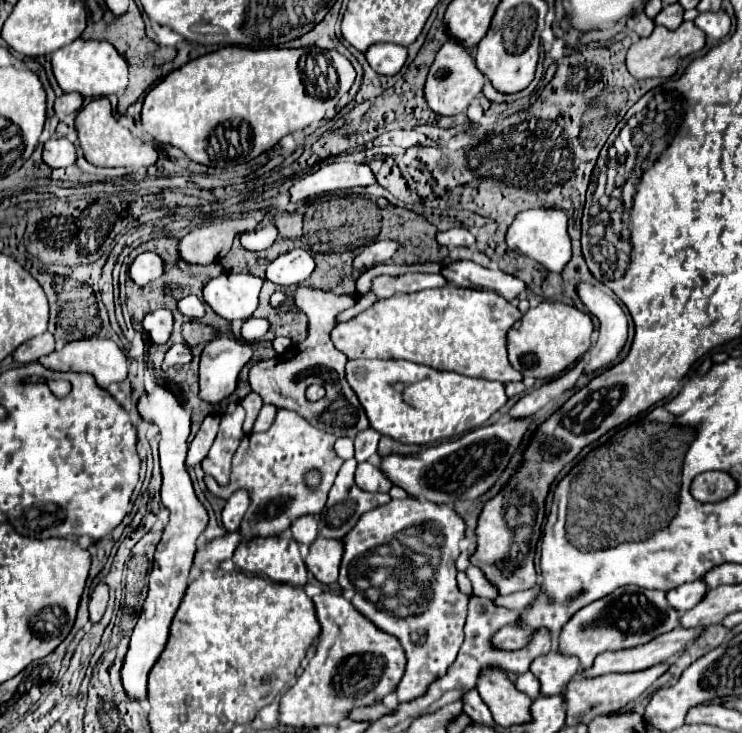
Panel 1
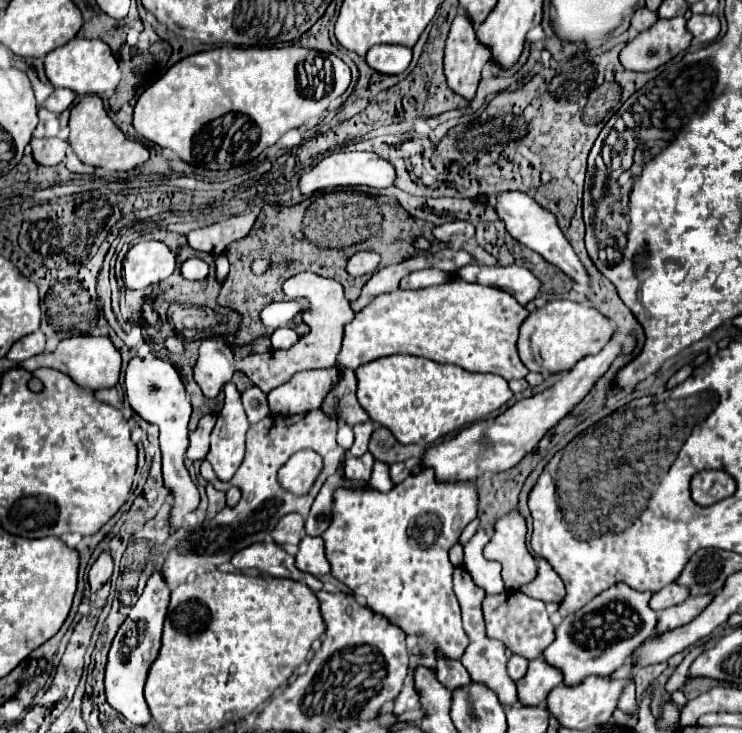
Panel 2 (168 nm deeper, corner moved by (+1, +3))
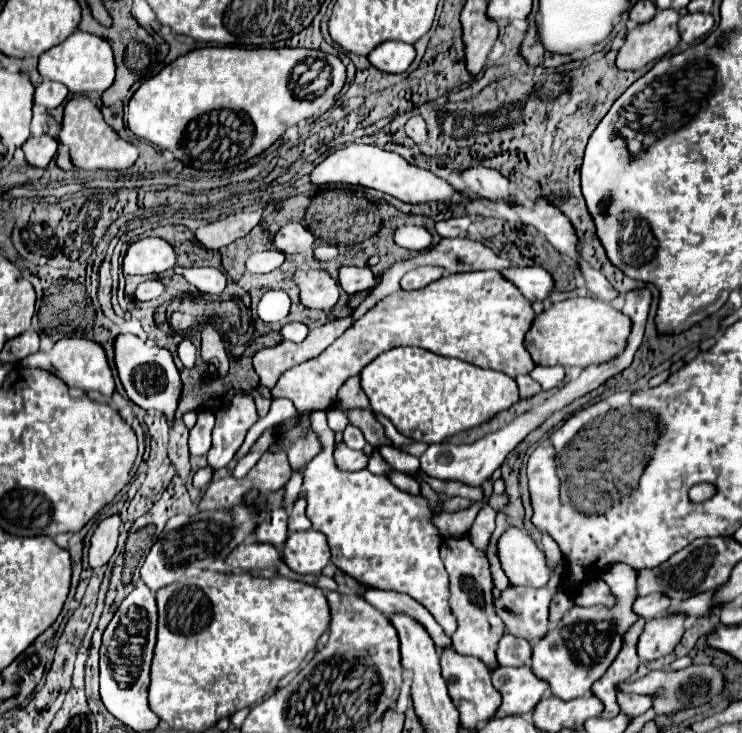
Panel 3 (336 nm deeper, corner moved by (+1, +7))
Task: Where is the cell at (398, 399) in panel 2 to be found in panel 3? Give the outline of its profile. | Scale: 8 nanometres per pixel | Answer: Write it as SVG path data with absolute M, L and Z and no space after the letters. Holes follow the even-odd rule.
M393 348L379 354L371 364L363 368L361 386L369 396L373 412L387 416L401 434L425 444L435 444L457 432L479 426L495 414L511 408L519 400L519 390L511 376L497 370L485 370L457 358L439 356L421 348Z

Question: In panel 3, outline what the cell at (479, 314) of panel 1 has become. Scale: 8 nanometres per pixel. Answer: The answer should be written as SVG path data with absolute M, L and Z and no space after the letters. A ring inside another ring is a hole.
M475 270L465 274L441 276L433 284L421 290L399 290L385 300L379 300L363 318L353 322L345 334L341 334L325 352L289 368L275 388L273 398L285 396L293 400L297 416L275 426L277 432L299 424L307 410L333 408L337 402L337 390L341 384L357 376L371 360L381 352L395 346L419 346L435 354L449 358L461 358L463 362L501 370L511 378L529 374L535 368L533 358L525 348L525 334L535 320L531 302L525 300L521 290L505 280L499 270Z

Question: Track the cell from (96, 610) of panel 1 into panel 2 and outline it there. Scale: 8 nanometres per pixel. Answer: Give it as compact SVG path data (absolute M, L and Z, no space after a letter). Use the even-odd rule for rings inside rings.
M101 554L99 560L89 570L89 586L91 586L91 592L93 594L99 592L101 586L105 582L109 582L111 574L113 574L113 560L111 560L109 554Z

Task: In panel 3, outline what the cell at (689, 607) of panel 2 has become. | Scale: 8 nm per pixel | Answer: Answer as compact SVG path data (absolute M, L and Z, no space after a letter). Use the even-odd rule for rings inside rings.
M675 614L649 620L637 642L639 660L651 662L671 654L685 632L683 624L685 624L685 616L675 616Z

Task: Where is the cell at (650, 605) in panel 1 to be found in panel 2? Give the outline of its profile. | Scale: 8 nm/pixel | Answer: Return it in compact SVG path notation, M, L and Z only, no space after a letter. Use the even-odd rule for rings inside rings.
M615 584L585 604L581 612L561 620L555 628L555 640L543 652L543 658L563 672L563 682L569 686L579 684L591 674L613 674L621 668L621 664L625 664L625 660L631 658L637 646L641 646L655 632L657 612L649 608L649 600L649 592L637 592L625 584Z

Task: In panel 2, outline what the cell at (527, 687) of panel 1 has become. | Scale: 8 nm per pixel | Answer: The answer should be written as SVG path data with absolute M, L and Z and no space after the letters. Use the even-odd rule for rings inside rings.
M511 656L509 662L507 662L507 670L509 670L509 676L517 682L525 676L527 672L527 660L521 658L521 656Z

